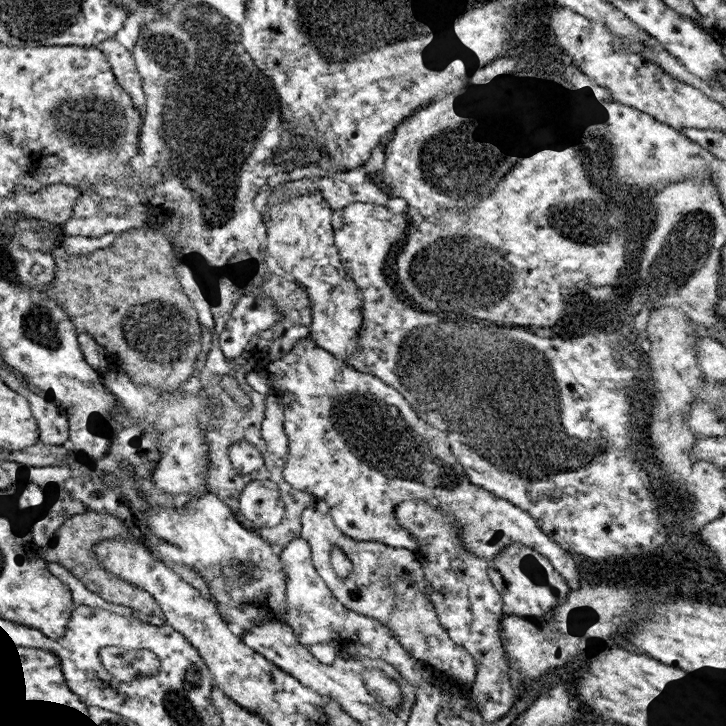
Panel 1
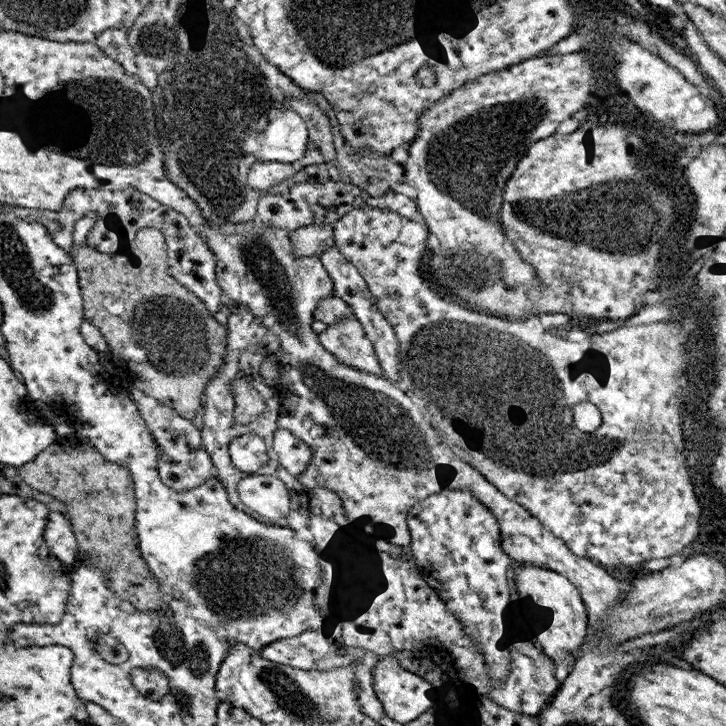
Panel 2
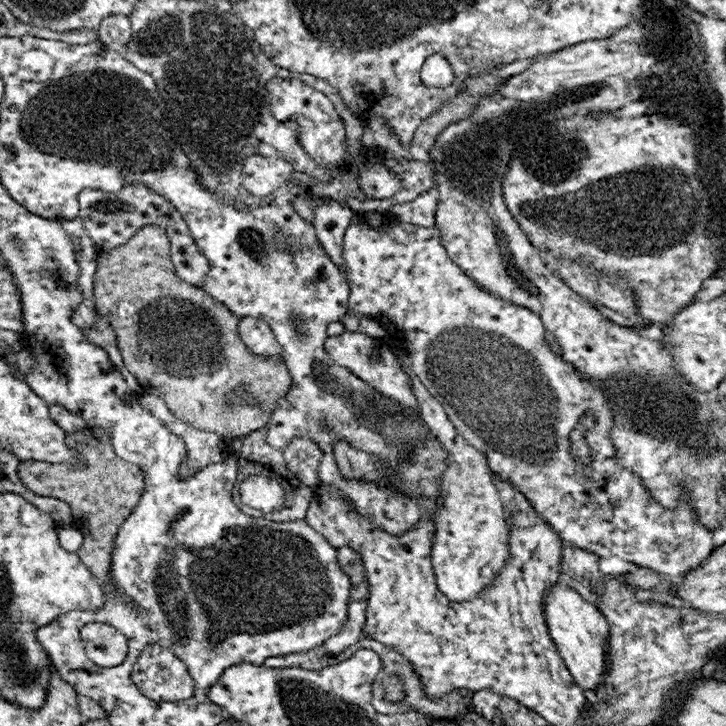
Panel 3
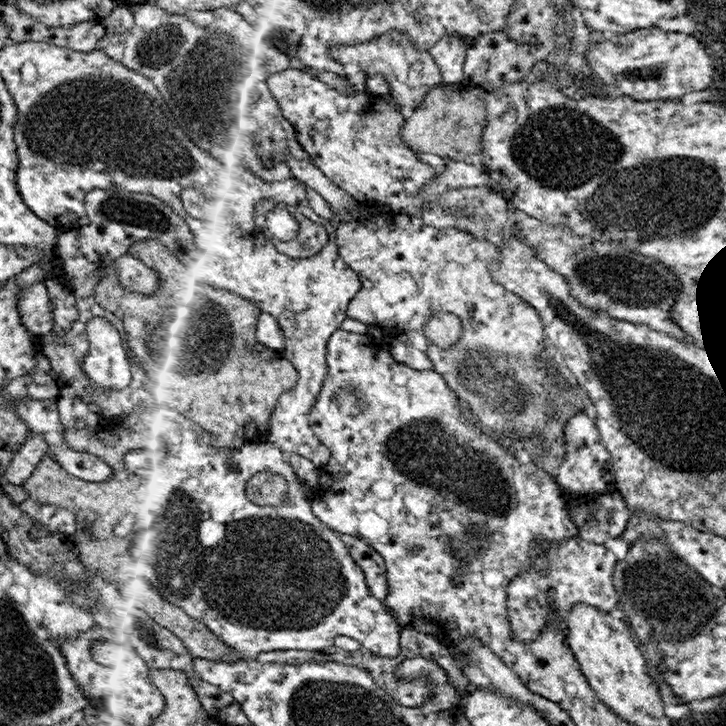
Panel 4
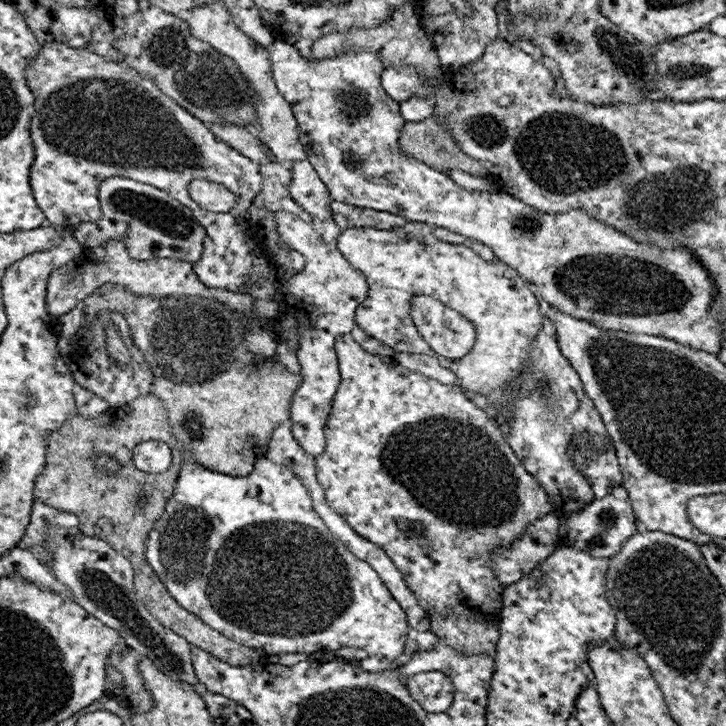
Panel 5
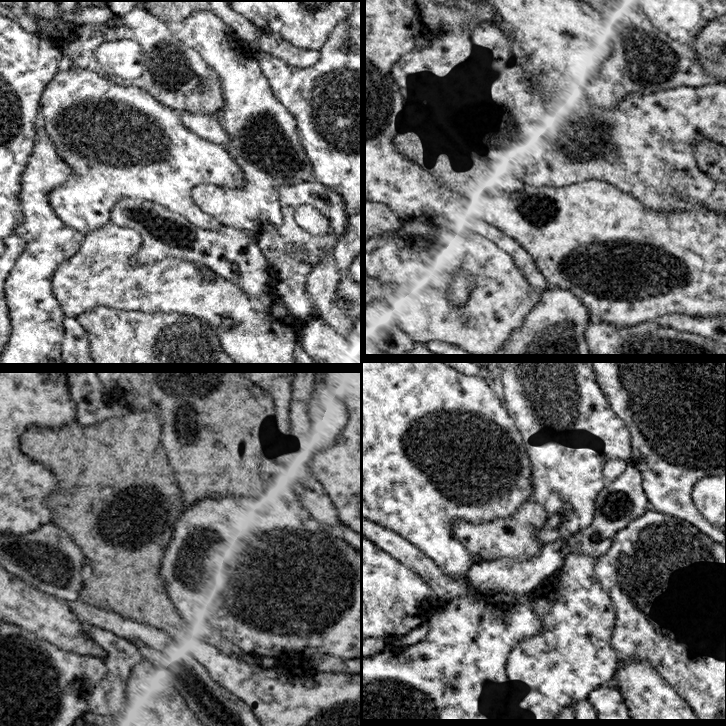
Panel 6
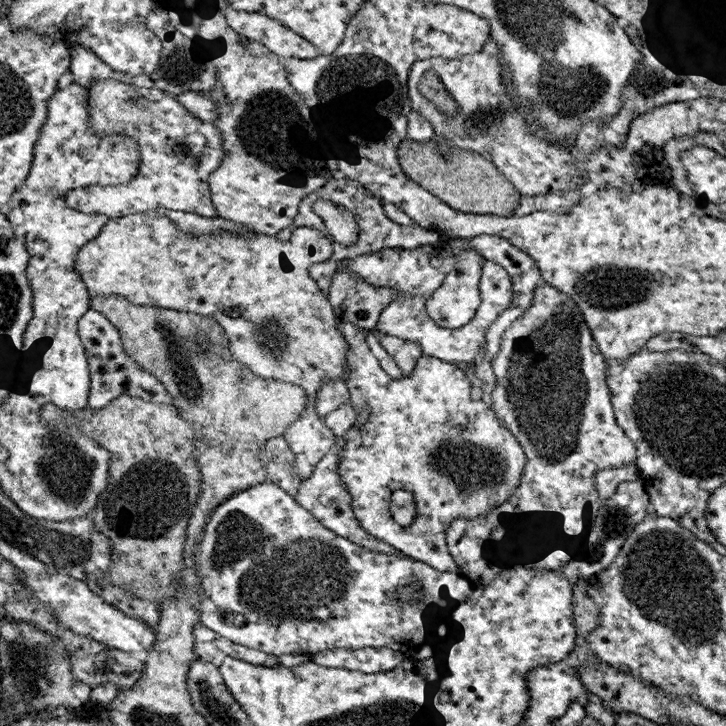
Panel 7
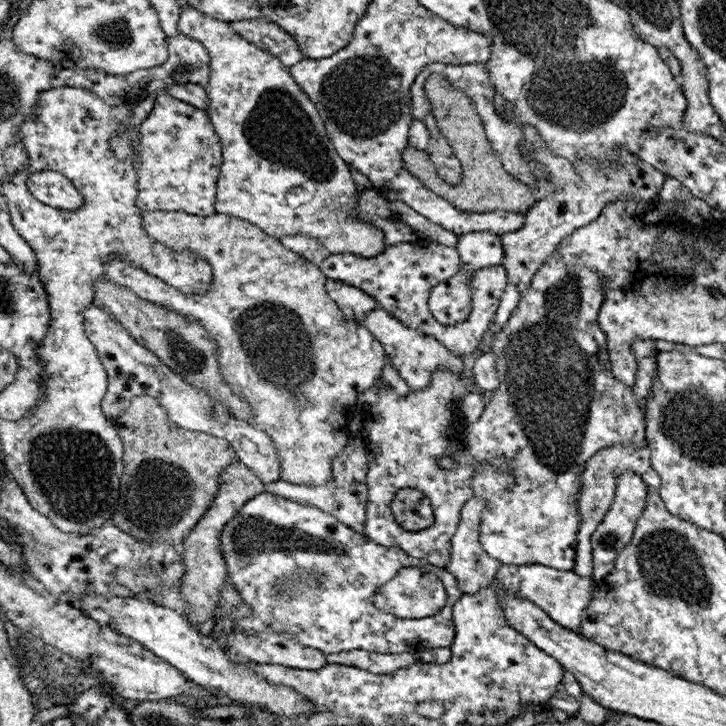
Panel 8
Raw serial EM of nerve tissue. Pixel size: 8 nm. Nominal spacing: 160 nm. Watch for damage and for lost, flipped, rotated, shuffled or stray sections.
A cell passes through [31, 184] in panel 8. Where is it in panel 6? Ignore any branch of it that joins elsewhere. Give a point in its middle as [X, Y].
[123, 143]

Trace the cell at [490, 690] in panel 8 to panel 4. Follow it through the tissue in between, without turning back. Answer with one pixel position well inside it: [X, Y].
[316, 718]

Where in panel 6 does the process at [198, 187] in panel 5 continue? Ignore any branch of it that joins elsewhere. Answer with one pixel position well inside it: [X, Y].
[264, 137]

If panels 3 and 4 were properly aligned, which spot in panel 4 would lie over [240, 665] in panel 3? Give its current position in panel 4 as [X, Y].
[241, 659]

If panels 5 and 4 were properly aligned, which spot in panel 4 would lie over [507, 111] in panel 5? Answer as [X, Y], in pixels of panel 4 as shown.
[508, 105]

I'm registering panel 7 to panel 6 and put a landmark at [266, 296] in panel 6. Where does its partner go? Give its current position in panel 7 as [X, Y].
[274, 288]

